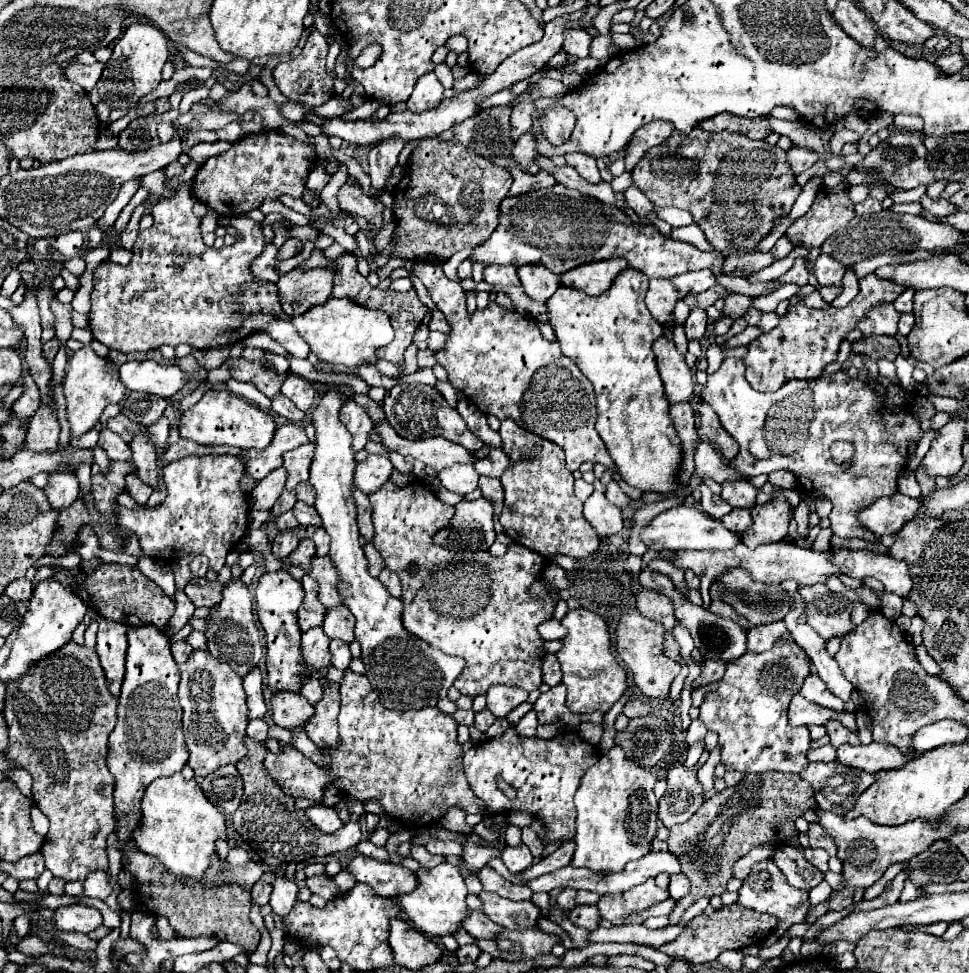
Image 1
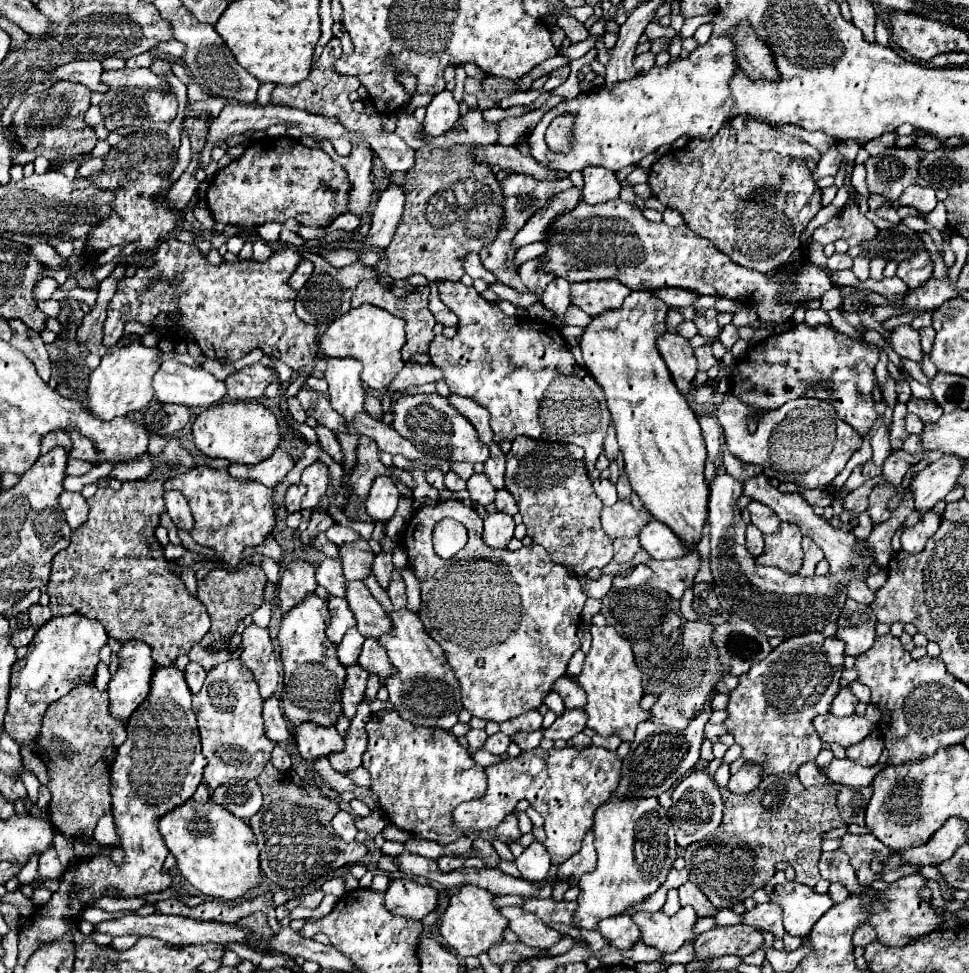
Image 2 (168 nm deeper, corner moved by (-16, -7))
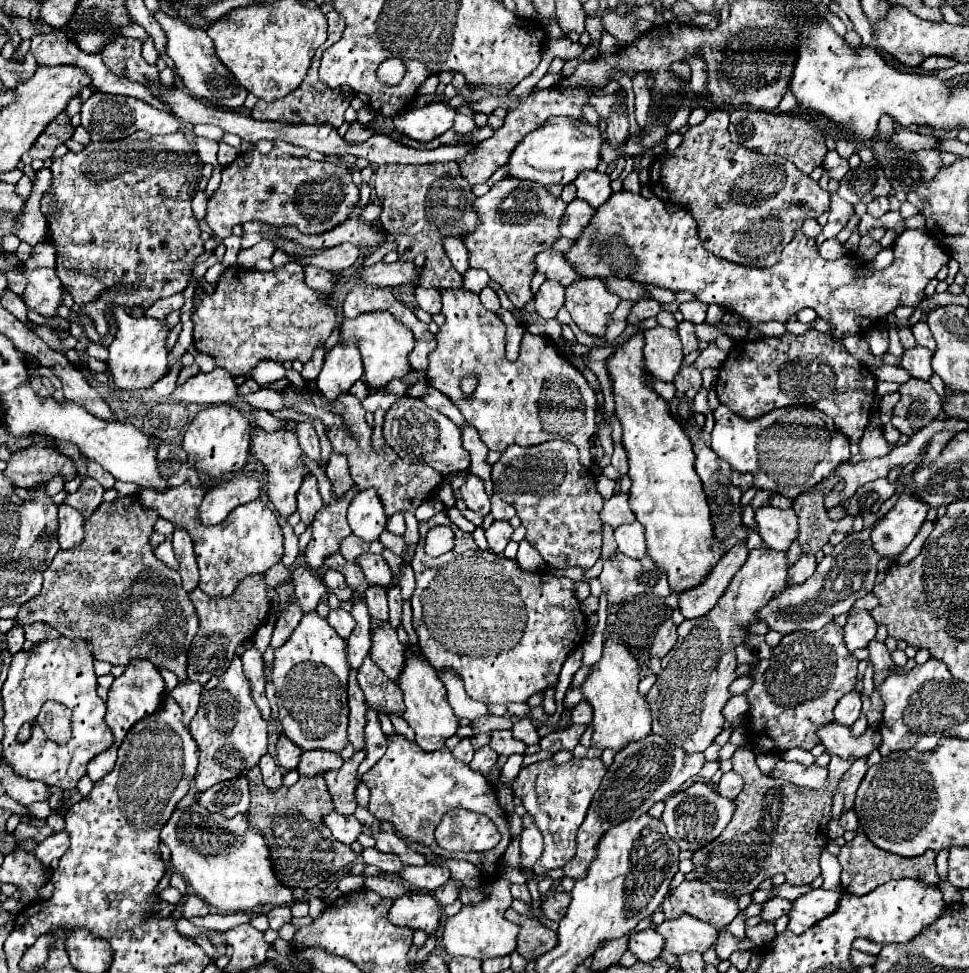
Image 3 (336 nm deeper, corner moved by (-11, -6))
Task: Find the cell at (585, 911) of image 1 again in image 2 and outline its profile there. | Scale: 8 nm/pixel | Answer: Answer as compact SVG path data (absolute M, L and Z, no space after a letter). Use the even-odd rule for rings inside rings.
M620 915L616 919L604 919L600 921L598 929L618 949L632 949L642 939L640 929L636 927L630 915Z

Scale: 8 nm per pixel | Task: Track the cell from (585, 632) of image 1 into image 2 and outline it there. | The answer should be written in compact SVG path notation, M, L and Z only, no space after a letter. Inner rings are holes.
M592 625L590 633L592 633L592 649L586 655L582 673L578 675L578 683L586 691L586 697L588 697L588 705L586 705L588 723L586 725L602 737L616 733L622 741L632 741L636 725L652 717L650 711L644 711L640 707L640 699L644 695L642 671L638 669L634 661L630 641L618 635L614 627Z

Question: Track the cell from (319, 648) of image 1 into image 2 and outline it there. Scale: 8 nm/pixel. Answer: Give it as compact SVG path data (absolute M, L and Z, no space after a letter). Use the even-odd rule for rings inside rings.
M360 665L346 667L346 671L348 671L348 675L346 675L344 691L342 691L342 707L344 707L344 715L348 719L354 719L356 709L364 699L368 675L364 675L364 671L360 671Z

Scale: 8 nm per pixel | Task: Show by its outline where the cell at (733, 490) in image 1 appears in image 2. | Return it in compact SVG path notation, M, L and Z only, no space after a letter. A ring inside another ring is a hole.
M752 501L748 505L748 511L750 511L750 517L752 517L752 523L764 533L764 535L770 535L770 533L776 533L780 529L780 519L778 515L766 507L764 503L756 503Z

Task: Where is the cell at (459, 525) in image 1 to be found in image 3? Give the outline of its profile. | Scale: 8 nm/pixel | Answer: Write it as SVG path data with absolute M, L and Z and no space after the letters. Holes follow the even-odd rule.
M495 520L487 530L485 530L485 538L489 542L489 548L495 552L495 554L503 554L507 542L511 540L511 534L513 534L513 526L505 520Z

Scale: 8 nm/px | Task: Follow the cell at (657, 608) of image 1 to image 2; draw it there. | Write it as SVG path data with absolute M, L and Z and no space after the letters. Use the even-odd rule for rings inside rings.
M668 613L666 619L664 619L664 623L662 623L662 633L664 633L666 637L670 637L672 631L676 631L676 629L680 629L680 627L682 627L682 617L676 615L676 613Z

